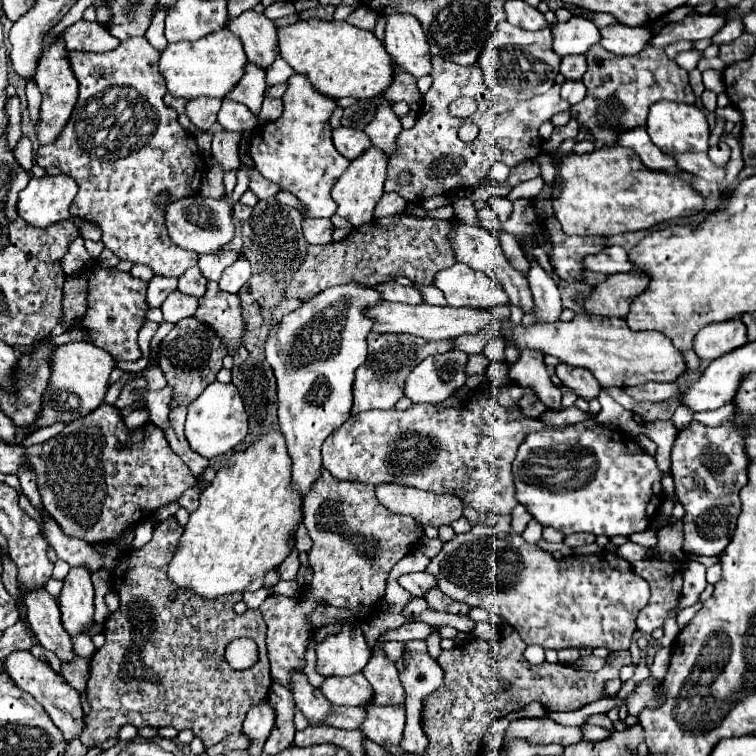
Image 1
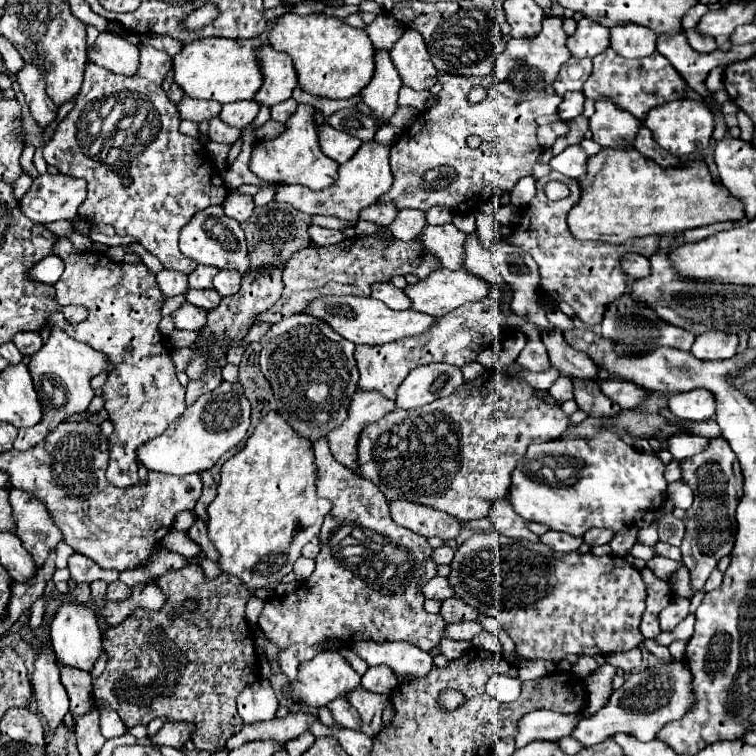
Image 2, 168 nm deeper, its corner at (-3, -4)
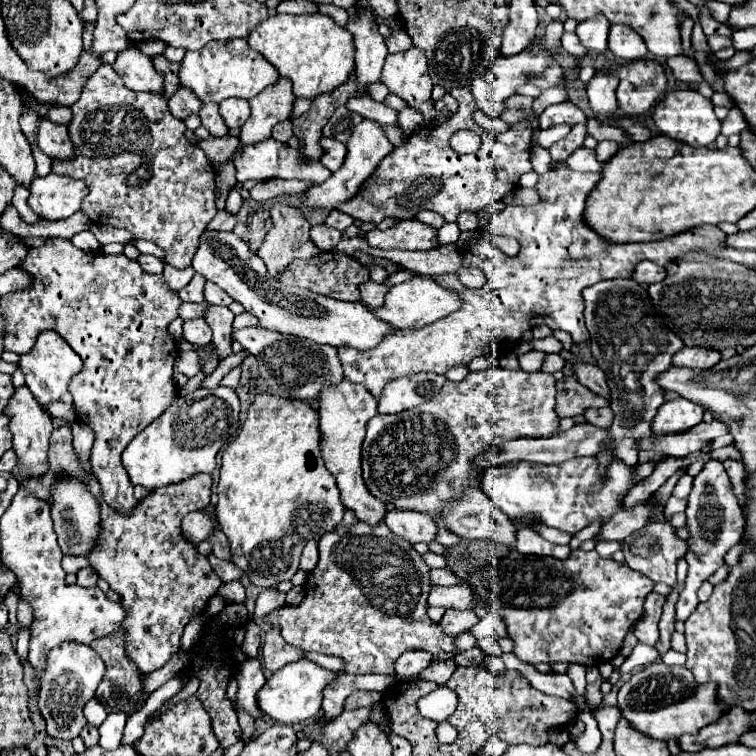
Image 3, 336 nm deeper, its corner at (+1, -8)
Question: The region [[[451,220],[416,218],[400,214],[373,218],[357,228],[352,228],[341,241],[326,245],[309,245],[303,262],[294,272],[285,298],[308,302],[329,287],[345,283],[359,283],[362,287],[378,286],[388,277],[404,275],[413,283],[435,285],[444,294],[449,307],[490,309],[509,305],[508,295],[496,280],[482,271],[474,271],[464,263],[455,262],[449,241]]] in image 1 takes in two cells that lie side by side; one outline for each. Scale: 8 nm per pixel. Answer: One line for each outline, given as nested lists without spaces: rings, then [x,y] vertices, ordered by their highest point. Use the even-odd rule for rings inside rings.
[[[400,214],[373,218],[357,228],[352,228],[341,241],[326,245],[309,245],[303,262],[294,272],[285,298],[308,302],[329,287],[345,283],[359,283],[362,287],[378,286],[388,277],[404,275],[413,283],[433,285],[438,271],[452,267],[455,255],[449,241],[451,220],[416,218]]]
[[[464,263],[438,271],[434,277],[436,288],[444,294],[449,307],[490,309],[509,305],[508,295],[496,280],[482,271],[474,271]]]

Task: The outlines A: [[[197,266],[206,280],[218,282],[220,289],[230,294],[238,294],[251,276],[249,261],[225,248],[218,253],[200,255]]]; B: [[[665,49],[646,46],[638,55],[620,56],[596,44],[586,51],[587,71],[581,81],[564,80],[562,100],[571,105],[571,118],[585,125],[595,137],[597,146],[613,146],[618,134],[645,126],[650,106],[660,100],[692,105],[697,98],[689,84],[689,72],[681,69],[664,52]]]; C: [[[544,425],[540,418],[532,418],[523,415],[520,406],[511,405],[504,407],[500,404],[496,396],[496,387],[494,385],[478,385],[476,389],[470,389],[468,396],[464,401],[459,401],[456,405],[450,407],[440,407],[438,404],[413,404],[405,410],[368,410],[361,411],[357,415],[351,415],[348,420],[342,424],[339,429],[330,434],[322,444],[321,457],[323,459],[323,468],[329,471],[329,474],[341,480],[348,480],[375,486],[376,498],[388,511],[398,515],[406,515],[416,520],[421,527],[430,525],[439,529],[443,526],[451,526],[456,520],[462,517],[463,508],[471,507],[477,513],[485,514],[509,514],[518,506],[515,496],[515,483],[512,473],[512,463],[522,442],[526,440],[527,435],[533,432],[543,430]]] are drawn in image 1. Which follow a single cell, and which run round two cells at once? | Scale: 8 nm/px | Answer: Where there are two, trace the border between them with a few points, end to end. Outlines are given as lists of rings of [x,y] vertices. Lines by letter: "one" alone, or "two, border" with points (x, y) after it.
A: two, border (241, 257), (235, 259), (216, 281)
B: two, border (581, 80), (586, 89), (585, 95), (582, 100), (571, 106)
C: two, border (375, 486), (385, 482), (392, 482), (428, 490), (436, 494), (453, 494), (463, 507)

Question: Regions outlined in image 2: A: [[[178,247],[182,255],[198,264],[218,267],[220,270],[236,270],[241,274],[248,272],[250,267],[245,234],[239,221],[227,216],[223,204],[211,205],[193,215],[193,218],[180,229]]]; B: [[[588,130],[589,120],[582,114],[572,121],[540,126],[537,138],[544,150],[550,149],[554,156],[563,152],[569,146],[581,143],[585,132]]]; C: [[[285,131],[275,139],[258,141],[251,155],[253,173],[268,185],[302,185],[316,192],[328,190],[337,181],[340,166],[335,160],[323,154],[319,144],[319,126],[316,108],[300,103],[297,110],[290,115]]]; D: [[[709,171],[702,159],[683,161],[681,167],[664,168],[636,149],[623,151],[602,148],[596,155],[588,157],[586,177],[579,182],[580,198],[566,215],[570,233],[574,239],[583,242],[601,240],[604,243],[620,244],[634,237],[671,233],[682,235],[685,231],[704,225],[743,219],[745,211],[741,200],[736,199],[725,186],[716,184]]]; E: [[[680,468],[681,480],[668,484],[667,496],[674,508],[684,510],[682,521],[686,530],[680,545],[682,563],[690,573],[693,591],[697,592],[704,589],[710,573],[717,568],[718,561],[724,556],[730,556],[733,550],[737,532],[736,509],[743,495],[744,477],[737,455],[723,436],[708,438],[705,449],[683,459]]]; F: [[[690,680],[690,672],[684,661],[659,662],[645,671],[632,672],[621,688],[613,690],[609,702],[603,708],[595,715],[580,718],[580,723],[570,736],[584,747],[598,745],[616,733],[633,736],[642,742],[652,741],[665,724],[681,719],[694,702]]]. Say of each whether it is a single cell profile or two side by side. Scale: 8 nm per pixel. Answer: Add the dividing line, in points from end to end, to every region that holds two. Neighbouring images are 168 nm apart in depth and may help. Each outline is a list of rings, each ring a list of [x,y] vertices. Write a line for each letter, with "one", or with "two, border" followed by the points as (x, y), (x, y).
A: one
B: two, border (568, 122), (567, 128), (552, 143), (550, 148)
C: one
D: one
E: two, border (681, 481), (689, 487), (693, 496), (692, 502), (684, 510)
F: one

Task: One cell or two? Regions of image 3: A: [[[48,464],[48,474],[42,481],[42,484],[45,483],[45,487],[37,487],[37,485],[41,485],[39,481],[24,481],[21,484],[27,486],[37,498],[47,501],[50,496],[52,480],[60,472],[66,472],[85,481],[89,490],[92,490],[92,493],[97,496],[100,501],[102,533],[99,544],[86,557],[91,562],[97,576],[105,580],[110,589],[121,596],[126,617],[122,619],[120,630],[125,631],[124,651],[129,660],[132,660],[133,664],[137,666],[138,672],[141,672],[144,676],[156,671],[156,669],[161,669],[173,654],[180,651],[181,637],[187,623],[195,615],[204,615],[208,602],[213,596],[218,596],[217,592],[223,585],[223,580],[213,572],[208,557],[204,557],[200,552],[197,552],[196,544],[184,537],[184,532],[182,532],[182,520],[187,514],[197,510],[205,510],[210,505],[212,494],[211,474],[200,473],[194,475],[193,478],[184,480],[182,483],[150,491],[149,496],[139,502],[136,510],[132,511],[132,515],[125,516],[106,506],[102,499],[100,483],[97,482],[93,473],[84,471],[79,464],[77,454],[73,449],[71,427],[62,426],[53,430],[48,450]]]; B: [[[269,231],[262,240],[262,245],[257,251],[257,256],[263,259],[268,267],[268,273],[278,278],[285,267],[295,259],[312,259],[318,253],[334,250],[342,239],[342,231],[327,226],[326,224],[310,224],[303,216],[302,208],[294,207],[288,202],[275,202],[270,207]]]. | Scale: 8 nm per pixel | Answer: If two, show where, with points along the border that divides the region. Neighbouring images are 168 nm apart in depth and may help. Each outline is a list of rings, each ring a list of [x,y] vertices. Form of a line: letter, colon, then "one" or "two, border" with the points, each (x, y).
A: one
B: two, border (312, 224), (309, 229), (309, 236), (320, 251)

